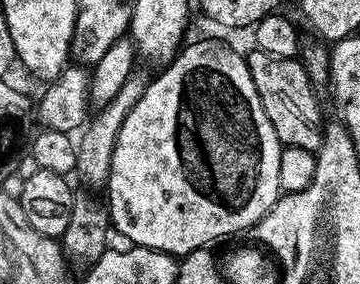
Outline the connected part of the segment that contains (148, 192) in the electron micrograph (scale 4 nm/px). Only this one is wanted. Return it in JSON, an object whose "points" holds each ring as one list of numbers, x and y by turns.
{"points":[[200,39,197,43,186,47,163,68,165,71,153,83,151,80,145,86,138,105,134,105,126,121,122,121,122,129,118,133,118,141,114,145,114,153,110,161,106,188,106,194,108,194,106,208,114,231,116,229,118,234,125,235,129,244,158,249,173,257,183,257,192,251,207,248,212,245,208,243,214,242,215,239,224,239,227,235,238,234,239,231,251,232,252,227,267,214,282,195,278,181,278,161,282,144,280,138,274,133,274,125,270,125,270,117,266,117,266,109,262,109,258,89,254,89,254,77,250,77,247,58,216,39]]}

